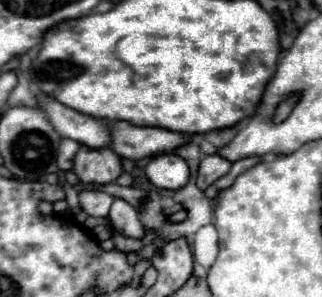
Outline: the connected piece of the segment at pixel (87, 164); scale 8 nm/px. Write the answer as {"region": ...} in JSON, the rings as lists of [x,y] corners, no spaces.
{"region":[[[80,146],[74,158],[74,174],[82,184],[110,184],[122,174],[122,162],[110,148],[88,148]]]}

